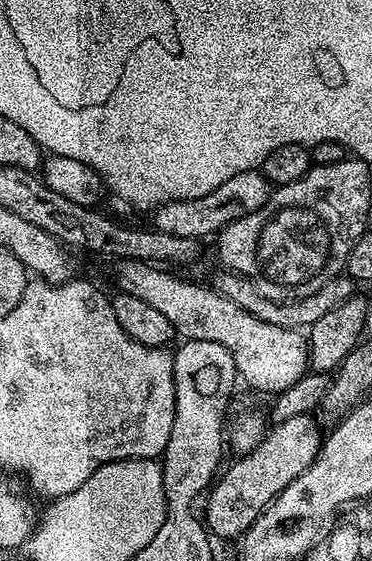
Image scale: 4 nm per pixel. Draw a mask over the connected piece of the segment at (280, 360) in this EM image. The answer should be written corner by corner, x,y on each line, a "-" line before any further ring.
118,261
115,264
114,281
123,293
137,295
160,311
168,319
179,338
188,341
220,343
236,367
238,377
246,380
262,393
277,395
283,393
292,383
306,376
310,364
308,341
299,330
276,327
276,323
264,323
248,311
236,307
217,288
197,285
177,277
166,267
159,267
149,261

